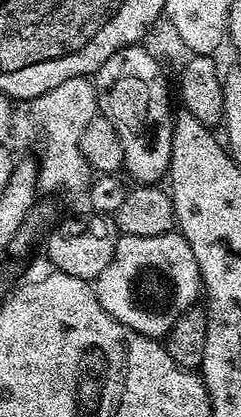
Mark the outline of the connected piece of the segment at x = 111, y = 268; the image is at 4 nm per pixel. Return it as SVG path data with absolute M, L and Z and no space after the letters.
M177 231L152 238L119 235L112 262L104 266L94 284L104 311L142 336L165 338L176 318L195 307L200 296L198 263L188 242Z

